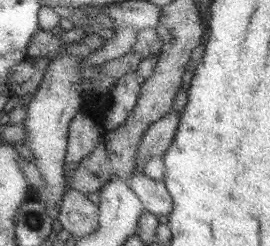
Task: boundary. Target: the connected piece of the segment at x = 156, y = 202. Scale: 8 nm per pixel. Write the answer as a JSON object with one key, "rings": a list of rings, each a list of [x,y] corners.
{"rings":[[[133,174],[129,180],[130,188],[142,201],[146,212],[156,216],[170,215],[174,202],[163,180],[152,180],[144,174]]]}

